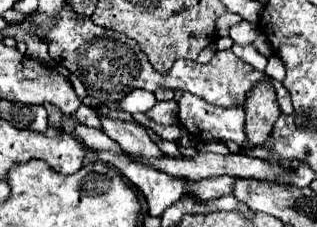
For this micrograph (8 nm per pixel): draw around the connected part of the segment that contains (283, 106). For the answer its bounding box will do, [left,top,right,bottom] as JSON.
[272,81,294,115]

